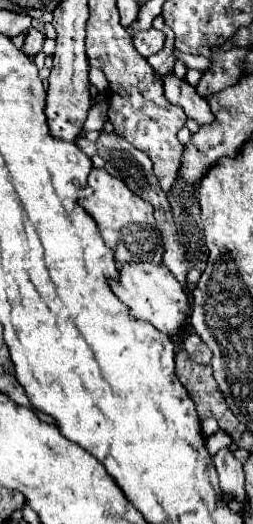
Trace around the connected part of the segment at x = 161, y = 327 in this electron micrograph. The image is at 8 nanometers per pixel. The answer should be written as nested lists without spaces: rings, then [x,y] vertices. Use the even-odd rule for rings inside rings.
[[[124,263],[120,269],[120,283],[112,281],[114,293],[122,299],[124,305],[130,309],[132,319],[148,321],[158,331],[176,337],[182,331],[186,331],[188,317],[190,317],[190,301],[184,291],[184,287],[164,269],[164,265],[152,265],[152,263]]]

